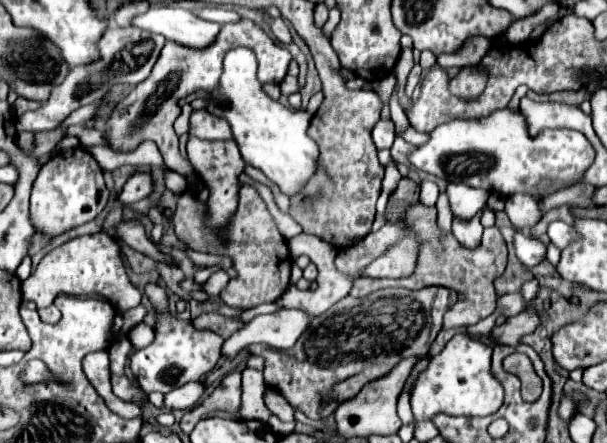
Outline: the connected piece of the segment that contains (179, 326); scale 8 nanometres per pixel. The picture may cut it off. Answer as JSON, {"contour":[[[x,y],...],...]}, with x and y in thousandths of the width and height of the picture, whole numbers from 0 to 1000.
{"contour":[[[244,641],[241,668],[247,673],[250,691],[260,695],[257,713],[257,740],[254,740],[254,772],[221,790],[214,799],[214,835],[227,853],[234,880],[241,889],[247,885],[280,885],[287,876],[297,876],[310,862],[326,862],[343,835],[356,826],[362,813],[362,786],[366,786],[366,758],[349,745],[329,745],[316,731],[316,722],[300,722],[277,700],[277,655],[264,641]]]}

